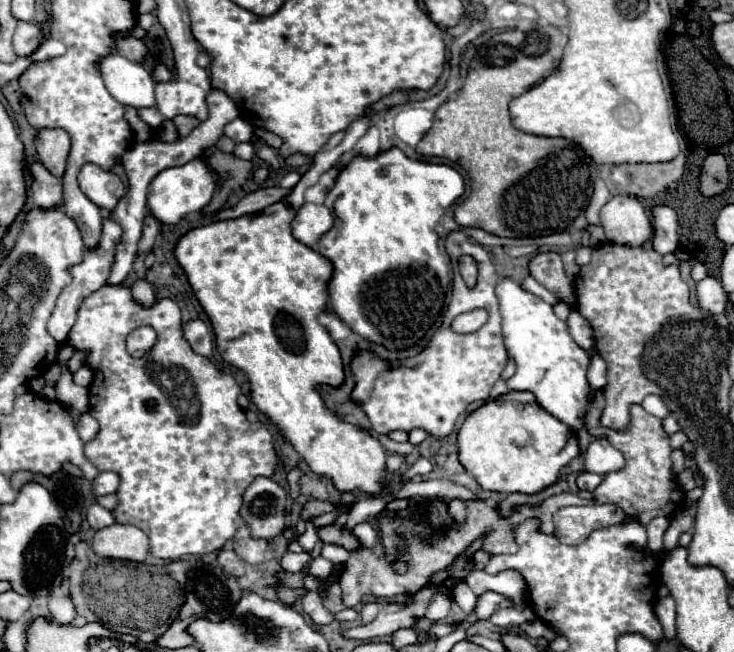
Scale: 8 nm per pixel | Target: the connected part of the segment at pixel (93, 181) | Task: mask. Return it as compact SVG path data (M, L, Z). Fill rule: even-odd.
M85 164L79 172L79 188L81 192L97 204L101 210L111 212L121 196L125 194L123 182L117 174L105 172L95 164Z

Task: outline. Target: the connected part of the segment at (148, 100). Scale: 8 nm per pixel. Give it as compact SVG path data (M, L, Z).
M111 54L99 62L109 94L123 106L147 108L155 104L155 82L137 62Z

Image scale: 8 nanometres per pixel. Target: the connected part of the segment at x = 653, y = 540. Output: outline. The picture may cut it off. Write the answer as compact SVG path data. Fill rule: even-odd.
M655 518L647 524L647 536L649 536L649 550L655 554L663 554L663 534L669 528L667 518Z

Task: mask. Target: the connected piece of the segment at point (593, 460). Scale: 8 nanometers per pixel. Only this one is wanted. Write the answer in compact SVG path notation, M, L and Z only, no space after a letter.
M595 438L585 452L585 470L595 474L617 472L625 466L623 454L609 444L607 438Z

